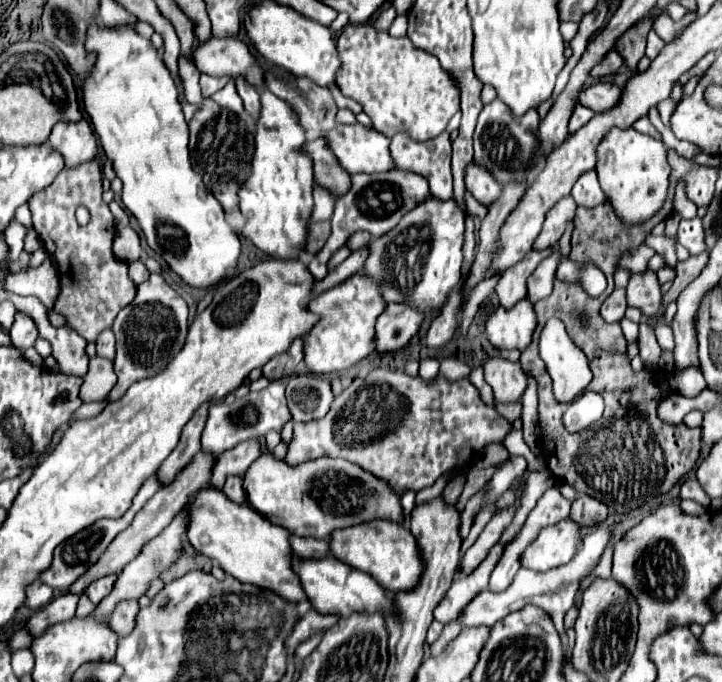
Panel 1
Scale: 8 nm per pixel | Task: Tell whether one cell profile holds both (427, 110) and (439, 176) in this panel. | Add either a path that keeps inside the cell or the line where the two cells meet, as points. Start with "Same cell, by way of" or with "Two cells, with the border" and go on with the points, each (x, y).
Two cells, with the border (391, 138), (396, 133), (404, 132), (414, 141), (429, 141), (443, 133), (450, 119), (461, 111)

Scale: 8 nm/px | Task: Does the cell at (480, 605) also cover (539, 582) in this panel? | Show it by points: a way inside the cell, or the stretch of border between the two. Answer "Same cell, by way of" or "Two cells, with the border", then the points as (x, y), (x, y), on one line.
Same cell, by way of (491, 600)

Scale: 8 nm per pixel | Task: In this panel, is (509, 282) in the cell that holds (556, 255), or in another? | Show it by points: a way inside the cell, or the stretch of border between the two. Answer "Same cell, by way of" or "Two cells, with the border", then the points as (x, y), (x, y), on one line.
Two cells, with the border (527, 298), (528, 277), (532, 275), (532, 273), (538, 268), (538, 265), (551, 253), (551, 249)

